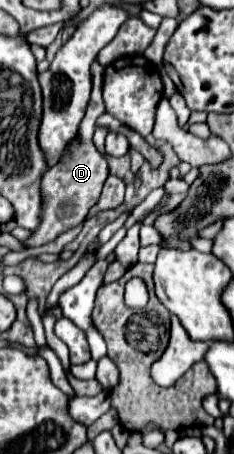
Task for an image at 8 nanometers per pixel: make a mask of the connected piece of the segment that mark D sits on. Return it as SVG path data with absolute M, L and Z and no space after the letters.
M94 59L92 63L92 97L86 109L86 115L78 127L76 137L68 143L68 147L64 149L60 161L56 165L52 165L46 175L42 177L42 193L44 193L44 221L40 223L40 227L34 230L34 235L30 239L23 242L26 247L41 246L50 241L54 241L60 233L80 225L88 211L98 203L100 199L100 191L102 185L108 177L108 163L104 159L104 155L96 149L92 135L94 135L94 127L96 127L96 119L106 111L104 109L104 101L102 101L102 77L104 77L104 67L98 63L98 59Z

